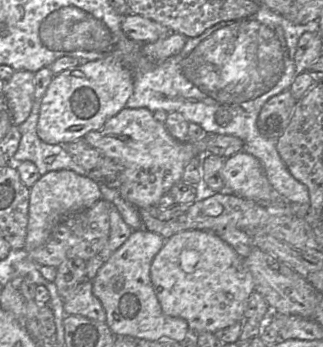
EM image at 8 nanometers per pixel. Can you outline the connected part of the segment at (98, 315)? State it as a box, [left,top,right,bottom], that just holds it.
[64,280,106,322]

